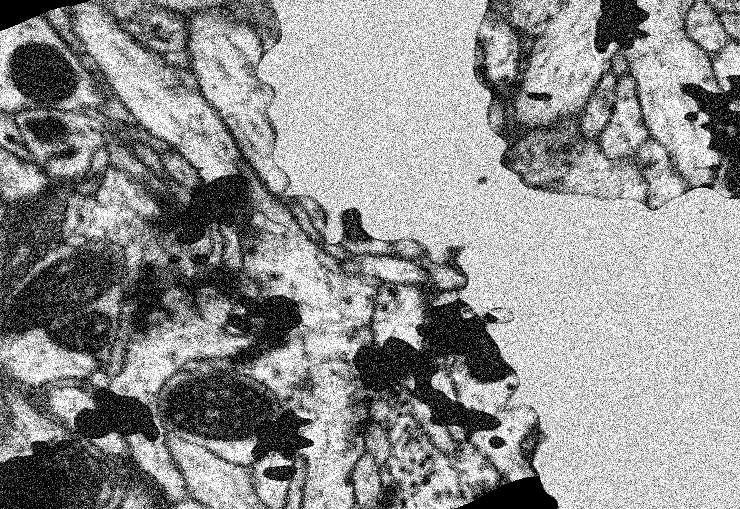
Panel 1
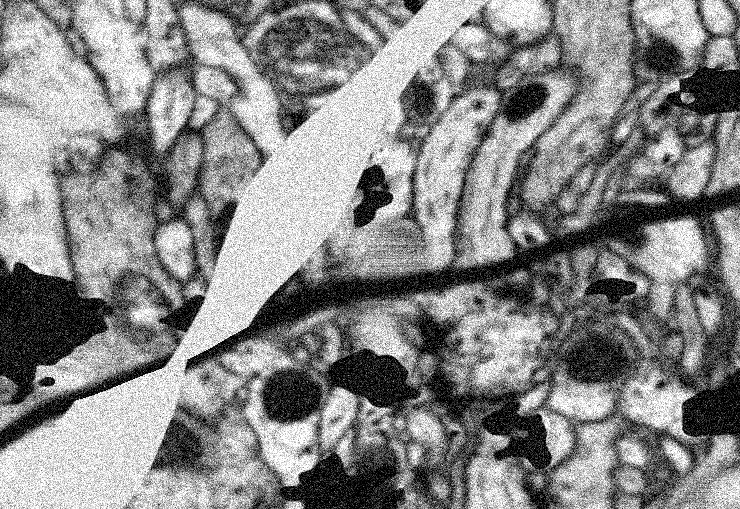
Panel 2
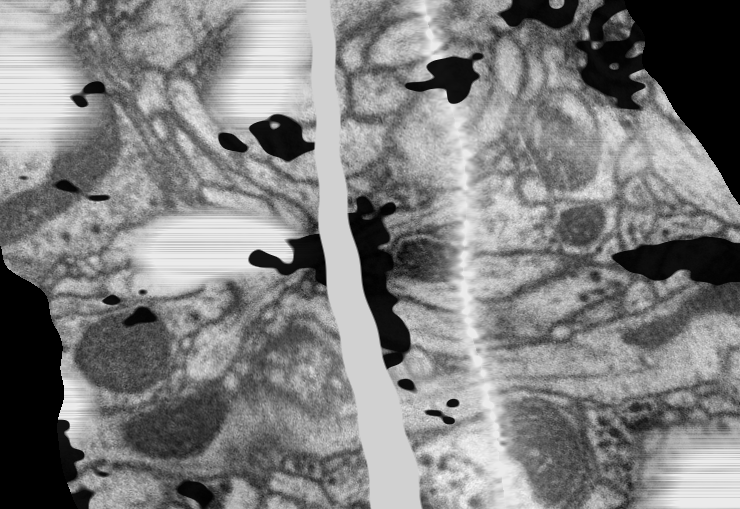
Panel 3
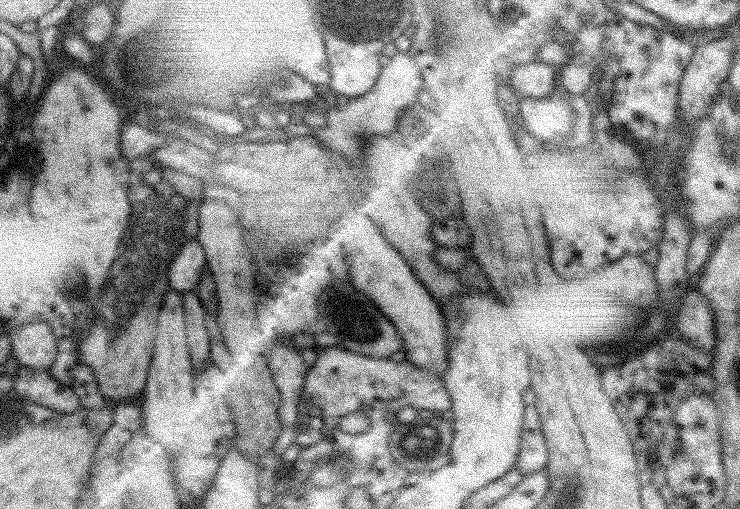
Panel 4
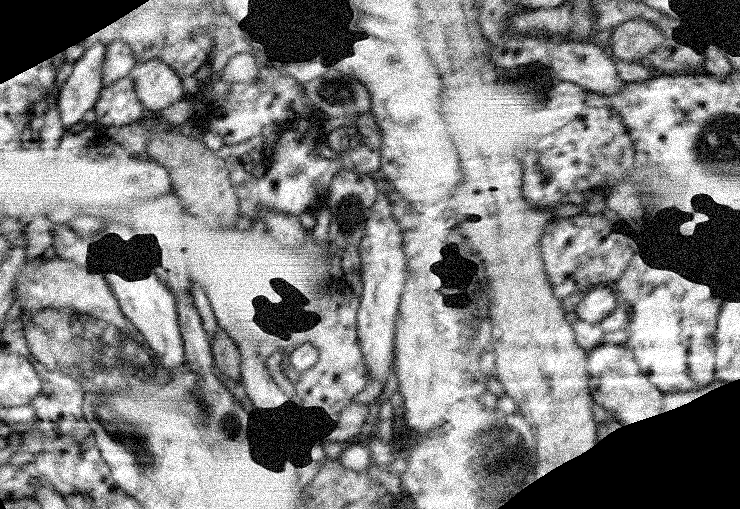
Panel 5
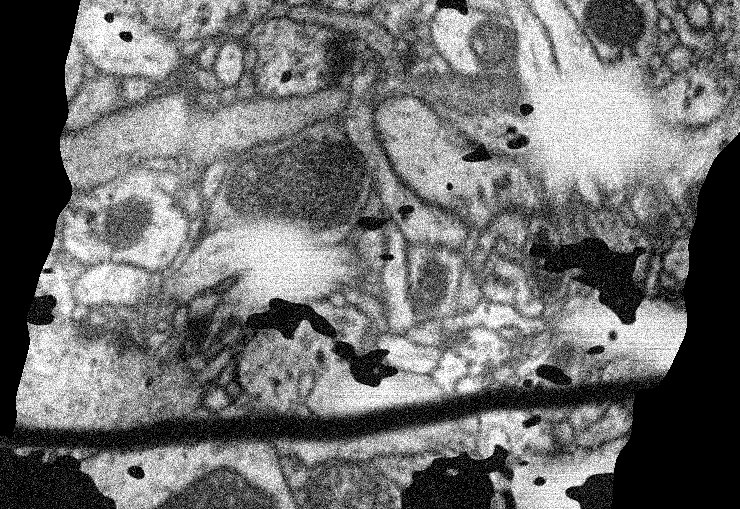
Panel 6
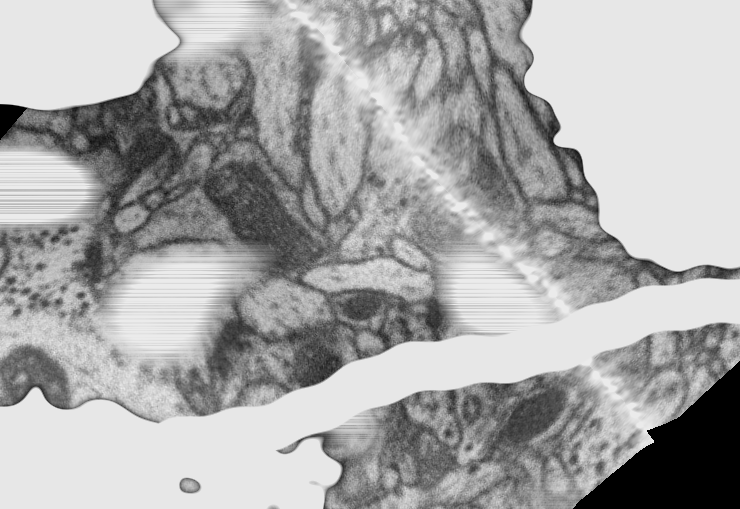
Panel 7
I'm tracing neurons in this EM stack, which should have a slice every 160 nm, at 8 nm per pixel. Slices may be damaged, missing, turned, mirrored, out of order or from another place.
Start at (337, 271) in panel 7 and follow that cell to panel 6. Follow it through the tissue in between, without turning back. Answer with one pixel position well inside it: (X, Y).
(395, 297)

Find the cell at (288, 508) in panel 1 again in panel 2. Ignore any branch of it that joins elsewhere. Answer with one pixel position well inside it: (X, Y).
(530, 401)

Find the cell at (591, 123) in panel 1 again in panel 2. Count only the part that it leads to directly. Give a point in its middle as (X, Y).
(85, 152)

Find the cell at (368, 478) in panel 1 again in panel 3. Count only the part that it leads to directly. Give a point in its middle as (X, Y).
(259, 280)

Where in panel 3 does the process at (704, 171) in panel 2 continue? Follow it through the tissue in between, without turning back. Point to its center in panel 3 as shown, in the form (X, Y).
(605, 499)

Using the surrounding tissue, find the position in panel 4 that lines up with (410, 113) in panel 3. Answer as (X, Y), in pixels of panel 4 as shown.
(235, 337)

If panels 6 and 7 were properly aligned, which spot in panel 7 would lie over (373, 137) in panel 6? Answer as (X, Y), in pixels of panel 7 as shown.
(276, 290)

